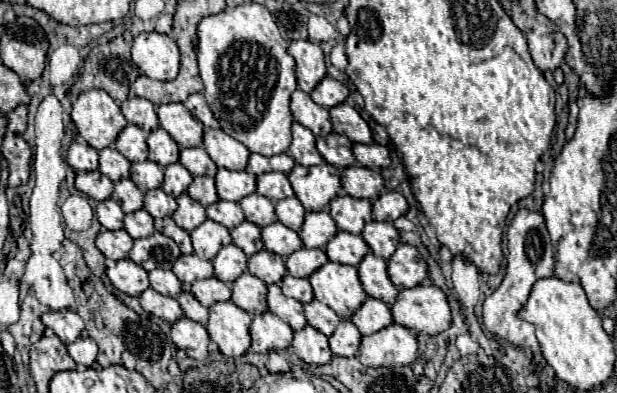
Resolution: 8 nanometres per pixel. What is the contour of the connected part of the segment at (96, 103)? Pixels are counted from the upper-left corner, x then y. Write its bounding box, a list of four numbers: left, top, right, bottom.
[72,89,128,147]

